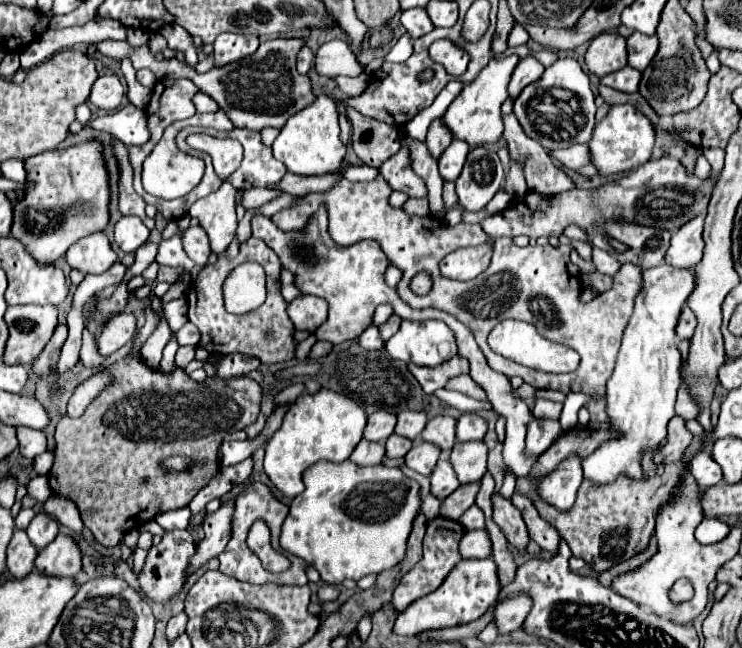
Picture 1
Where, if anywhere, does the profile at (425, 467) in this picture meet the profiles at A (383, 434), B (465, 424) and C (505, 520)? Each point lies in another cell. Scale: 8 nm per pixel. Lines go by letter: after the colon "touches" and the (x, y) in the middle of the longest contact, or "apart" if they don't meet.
A: apart
B: apart
C: apart

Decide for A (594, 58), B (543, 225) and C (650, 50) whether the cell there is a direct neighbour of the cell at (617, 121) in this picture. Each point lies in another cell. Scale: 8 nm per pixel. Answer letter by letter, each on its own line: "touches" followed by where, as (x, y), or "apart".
A: apart
B: touches (639, 166)
C: apart

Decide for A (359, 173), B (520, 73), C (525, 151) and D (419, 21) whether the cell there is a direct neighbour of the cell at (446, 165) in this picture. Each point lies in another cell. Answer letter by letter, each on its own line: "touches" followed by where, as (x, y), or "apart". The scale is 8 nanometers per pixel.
A: apart
B: apart
C: apart
D: apart

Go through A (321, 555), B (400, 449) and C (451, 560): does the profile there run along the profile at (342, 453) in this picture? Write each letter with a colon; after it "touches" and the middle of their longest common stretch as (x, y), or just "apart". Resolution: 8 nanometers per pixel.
A: touches (310, 466)
B: apart
C: apart

